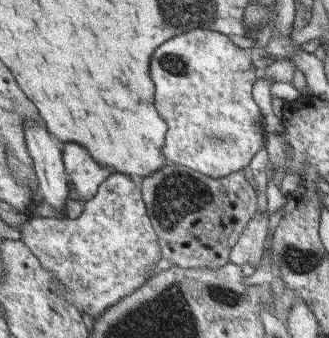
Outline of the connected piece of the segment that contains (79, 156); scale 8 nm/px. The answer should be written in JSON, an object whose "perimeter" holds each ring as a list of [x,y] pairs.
{"perimeter":[[[64,144],[61,157],[70,186],[68,198],[80,202],[90,200],[102,181],[113,172],[111,168],[95,161],[91,154],[78,144]]]}

